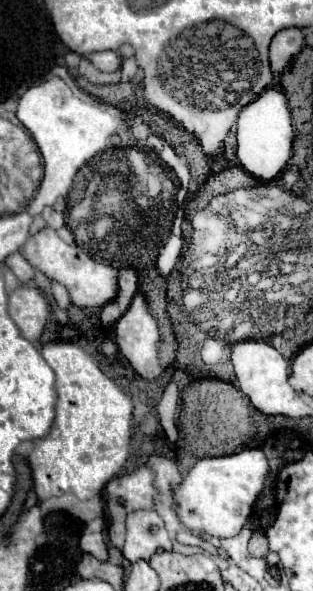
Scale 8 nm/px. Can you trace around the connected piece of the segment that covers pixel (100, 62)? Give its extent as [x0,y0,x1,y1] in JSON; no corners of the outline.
[86,51,122,73]

